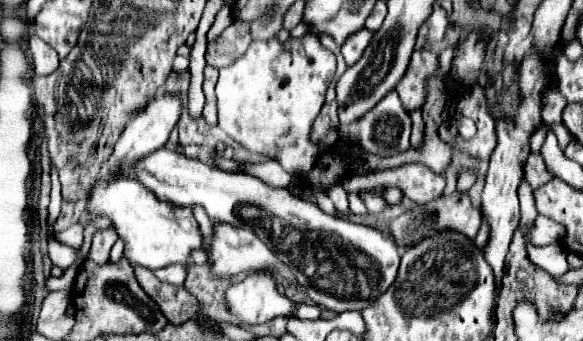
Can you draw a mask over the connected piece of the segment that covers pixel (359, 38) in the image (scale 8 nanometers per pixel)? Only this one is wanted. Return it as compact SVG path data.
M364 27L364 29L352 33L352 35L344 41L344 45L342 45L342 55L344 55L344 59L346 59L348 65L354 65L354 63L362 57L362 53L364 53L366 45L370 43L372 35L374 35L374 33Z

